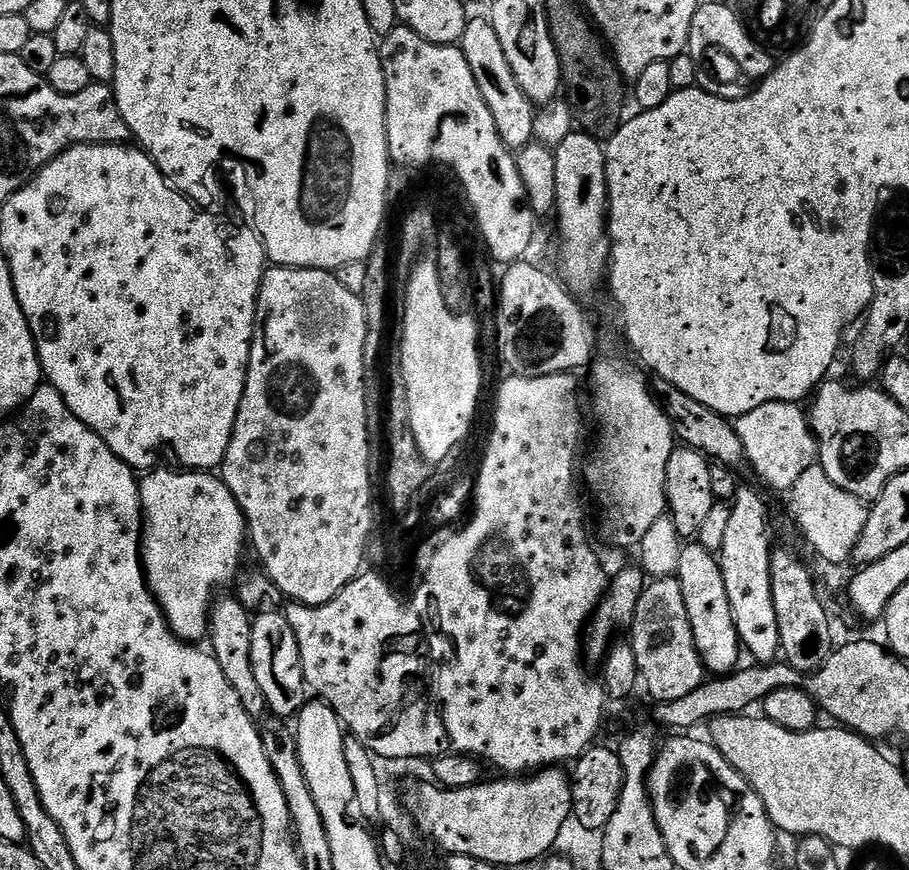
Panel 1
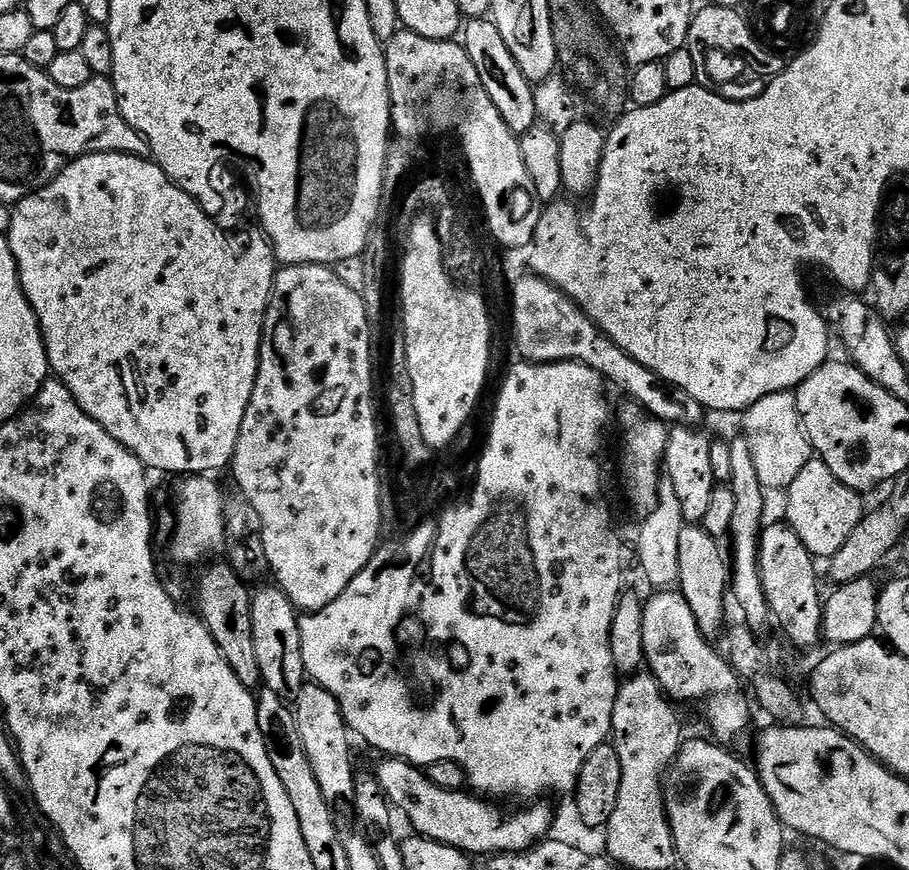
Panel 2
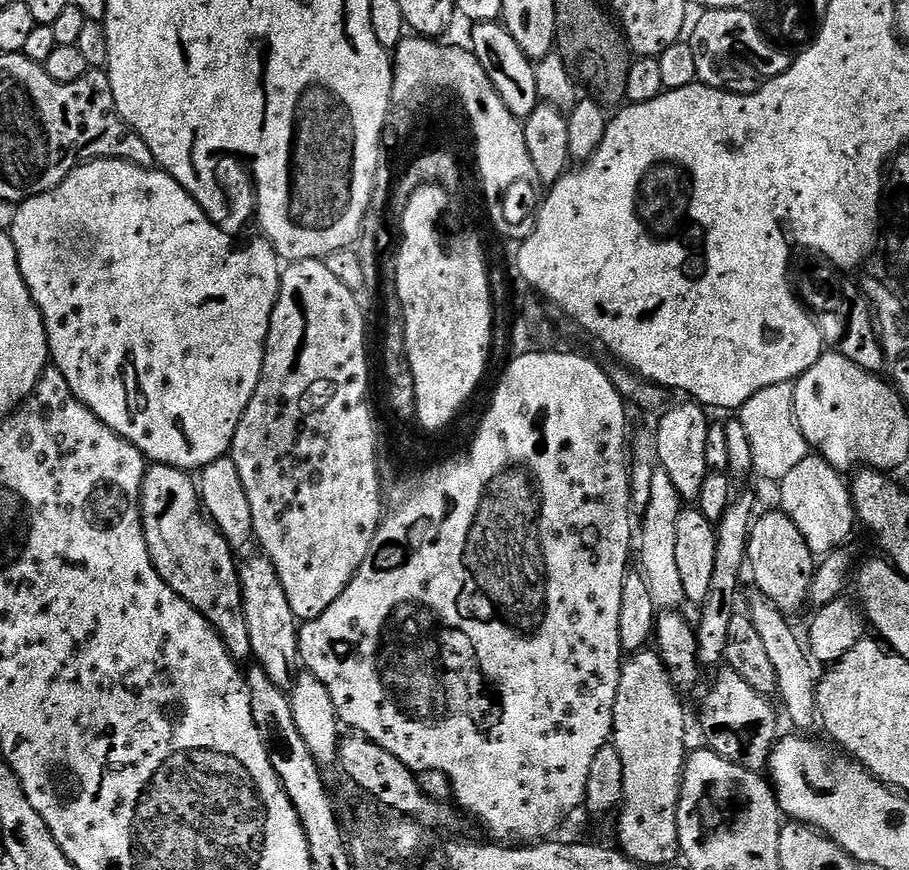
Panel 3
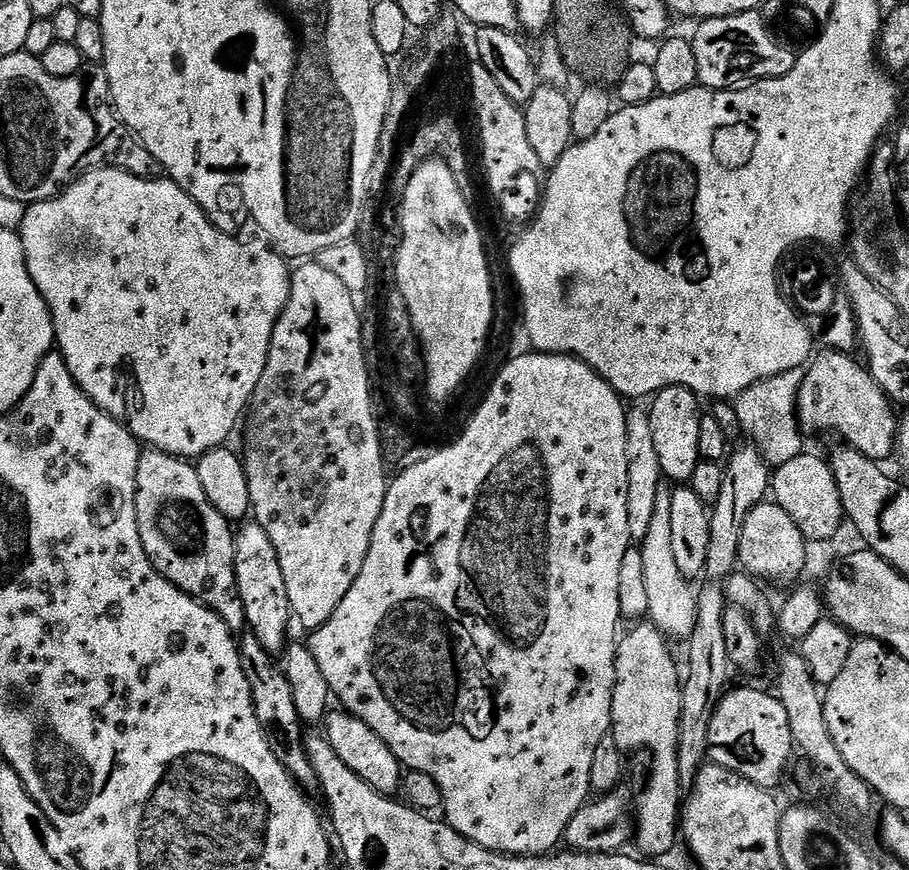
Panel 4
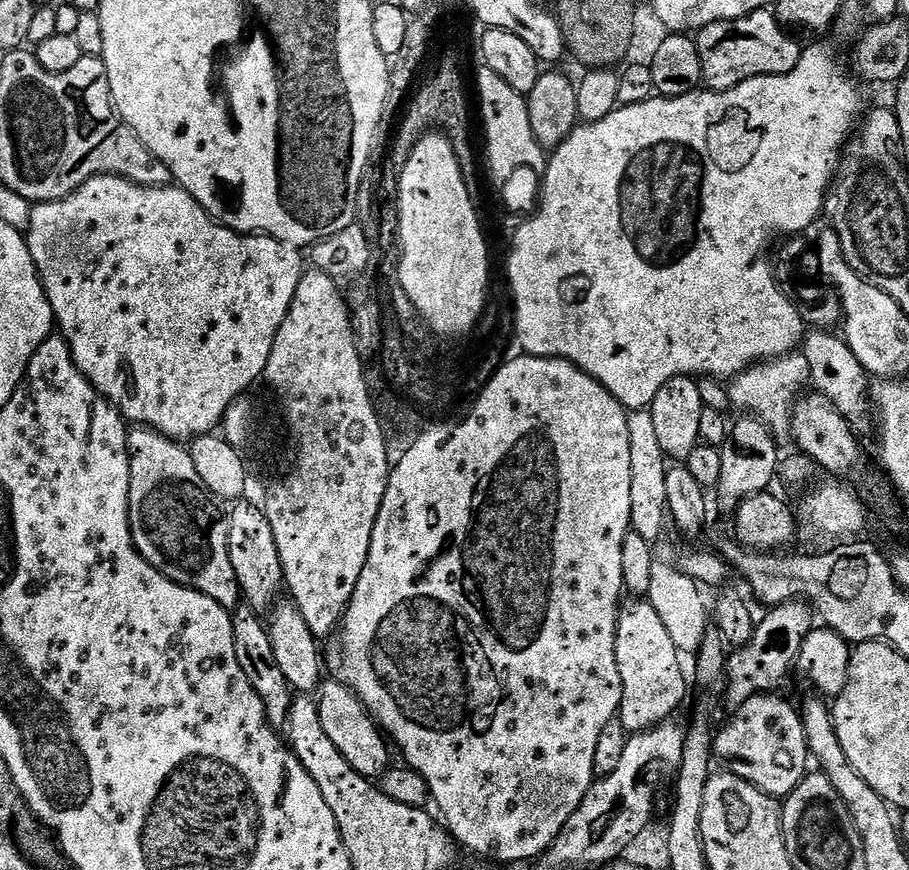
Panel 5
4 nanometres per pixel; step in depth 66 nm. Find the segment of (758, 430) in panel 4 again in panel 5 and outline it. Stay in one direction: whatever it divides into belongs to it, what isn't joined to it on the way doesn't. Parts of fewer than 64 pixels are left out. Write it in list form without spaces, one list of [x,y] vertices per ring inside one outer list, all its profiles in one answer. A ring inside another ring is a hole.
[[[799,351],[788,353],[777,360],[761,361],[735,377],[728,386],[733,409],[761,420],[777,441],[787,441],[792,433],[792,409],[802,384],[810,379],[808,360]]]

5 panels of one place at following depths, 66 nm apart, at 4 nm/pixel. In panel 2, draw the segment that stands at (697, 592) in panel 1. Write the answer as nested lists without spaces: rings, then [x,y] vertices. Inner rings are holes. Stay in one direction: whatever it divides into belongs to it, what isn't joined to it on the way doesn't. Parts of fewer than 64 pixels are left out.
[[[683,525],[678,538],[678,590],[686,598],[696,616],[700,631],[706,638],[713,638],[723,631],[724,596],[728,594],[730,574],[726,558],[724,560],[717,539],[709,535],[701,525]]]

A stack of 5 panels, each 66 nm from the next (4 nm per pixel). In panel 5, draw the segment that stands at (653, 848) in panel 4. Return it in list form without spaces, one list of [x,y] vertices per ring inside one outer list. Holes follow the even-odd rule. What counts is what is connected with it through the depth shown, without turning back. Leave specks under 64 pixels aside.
[[[629,597],[617,611],[615,654],[618,674],[622,674],[622,702],[618,721],[629,733],[656,728],[665,720],[673,719],[680,708],[688,684],[684,681],[684,668],[680,665],[682,653],[674,646],[662,618],[644,598]]]

